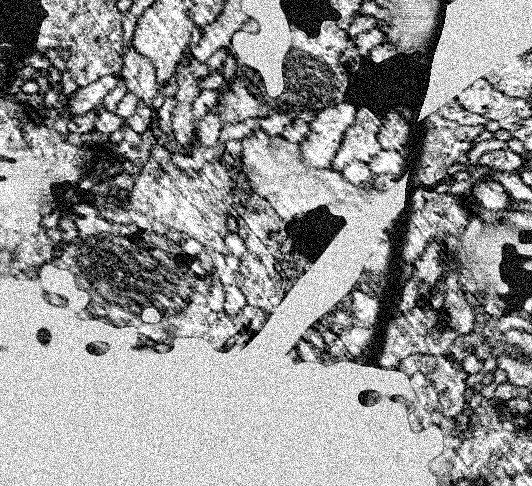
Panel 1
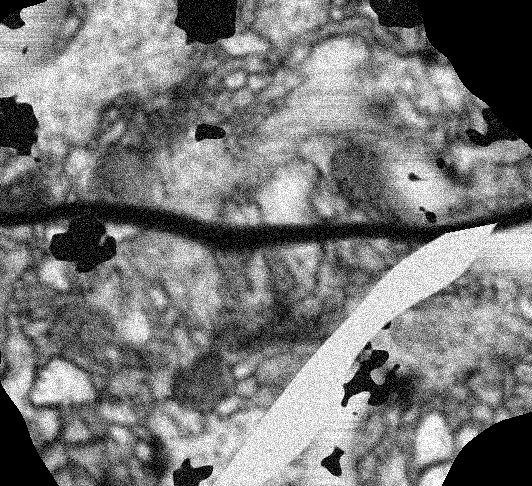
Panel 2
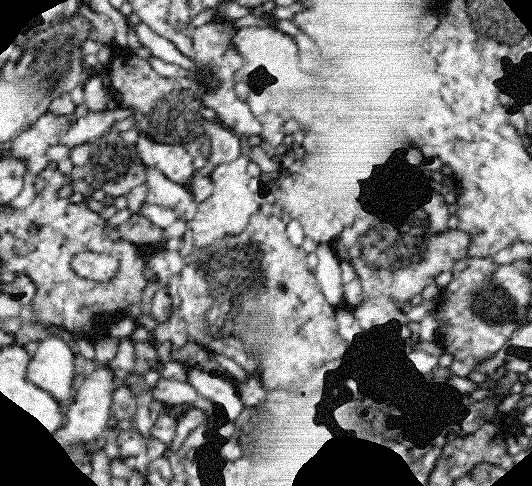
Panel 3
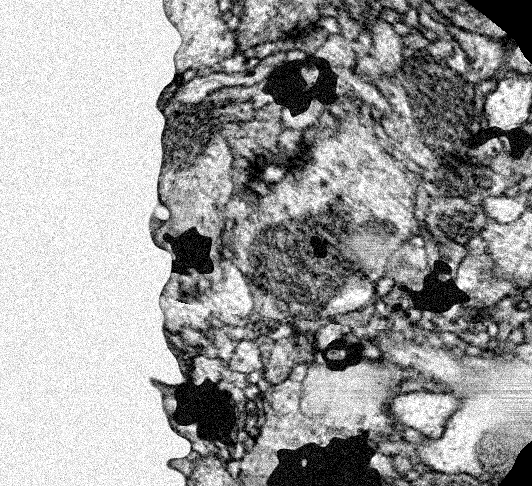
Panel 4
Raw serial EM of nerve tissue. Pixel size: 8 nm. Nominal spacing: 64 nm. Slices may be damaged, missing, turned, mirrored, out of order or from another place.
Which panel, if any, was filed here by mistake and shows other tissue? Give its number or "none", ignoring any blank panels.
none

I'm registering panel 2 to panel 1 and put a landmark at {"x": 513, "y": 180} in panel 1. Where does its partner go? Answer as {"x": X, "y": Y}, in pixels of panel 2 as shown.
{"x": 512, "y": 392}

